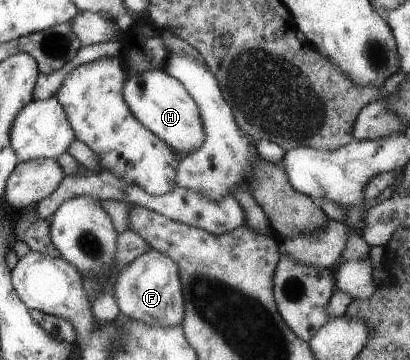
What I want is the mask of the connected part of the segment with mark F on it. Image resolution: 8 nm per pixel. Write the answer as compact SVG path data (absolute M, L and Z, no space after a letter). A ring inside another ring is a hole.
M151 247L119 271L115 276L111 294L119 313L124 317L159 327L181 325L183 286L178 266L174 260Z

